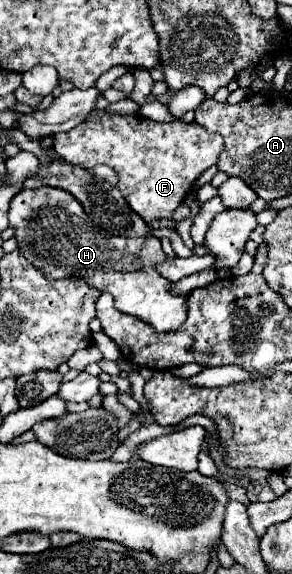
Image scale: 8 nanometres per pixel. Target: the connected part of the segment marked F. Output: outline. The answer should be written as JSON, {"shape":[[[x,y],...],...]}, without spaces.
{"shape":[[[95,108],[83,124],[57,134],[53,148],[63,160],[83,168],[93,168],[95,164],[111,166],[119,174],[123,198],[135,214],[151,222],[171,218],[173,210],[185,200],[201,172],[217,164],[223,150],[223,138],[197,122],[185,124],[177,118],[155,122],[139,114],[111,114]]]}

